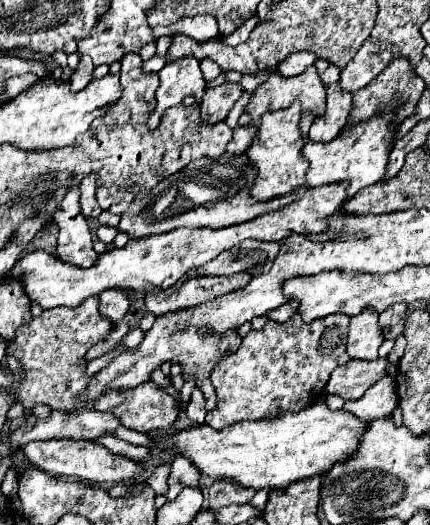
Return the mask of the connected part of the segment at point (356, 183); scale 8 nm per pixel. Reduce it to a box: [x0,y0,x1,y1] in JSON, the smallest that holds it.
[301,109,393,199]

